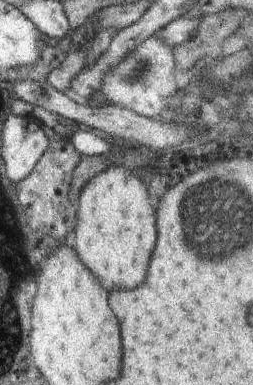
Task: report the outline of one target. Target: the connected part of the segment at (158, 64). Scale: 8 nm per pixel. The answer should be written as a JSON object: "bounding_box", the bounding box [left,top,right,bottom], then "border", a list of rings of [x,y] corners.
{"bounding_box":[100,32,180,119],"border":[[[161,32],[147,37],[141,41],[135,51],[127,53],[119,61],[119,65],[113,63],[113,69],[105,73],[103,85],[101,85],[100,98],[103,102],[119,107],[128,107],[135,113],[149,119],[161,119],[161,113],[173,107],[180,97],[180,90],[173,73],[175,72],[174,47],[167,45],[161,37]]]}

